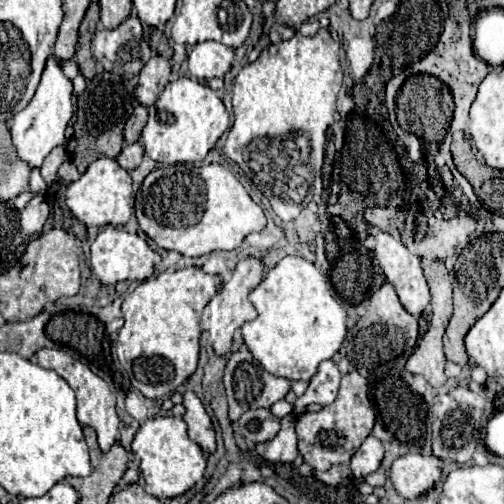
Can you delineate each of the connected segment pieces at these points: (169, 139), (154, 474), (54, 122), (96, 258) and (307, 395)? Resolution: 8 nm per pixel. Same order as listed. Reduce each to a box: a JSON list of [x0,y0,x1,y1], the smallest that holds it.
[[142,76,230,164],[132,416,206,500],[10,56,74,168],[90,226,156,284],[300,360,342,406]]

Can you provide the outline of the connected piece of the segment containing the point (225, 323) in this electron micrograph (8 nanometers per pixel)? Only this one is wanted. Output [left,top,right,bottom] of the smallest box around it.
[202,256,264,356]

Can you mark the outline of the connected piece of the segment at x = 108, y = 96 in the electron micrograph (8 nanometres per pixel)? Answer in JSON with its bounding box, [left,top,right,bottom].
[66,72,134,174]

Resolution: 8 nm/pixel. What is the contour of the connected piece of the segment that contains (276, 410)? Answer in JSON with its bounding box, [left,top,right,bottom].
[270,400,294,418]

